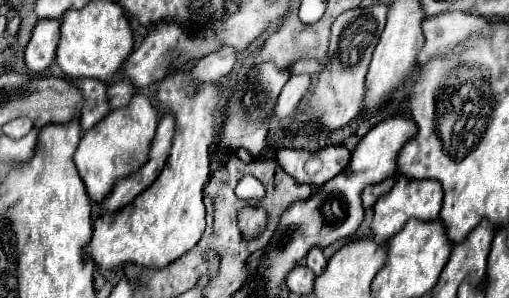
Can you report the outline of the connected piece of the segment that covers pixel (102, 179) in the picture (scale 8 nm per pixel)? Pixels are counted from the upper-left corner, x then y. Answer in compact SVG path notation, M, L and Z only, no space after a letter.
M134 95L126 107L110 111L100 123L96 123L82 135L74 161L80 177L86 183L86 191L94 203L102 203L120 179L124 179L132 171L138 171L138 167L142 167L148 161L148 151L156 127L158 113L148 101L148 97Z

